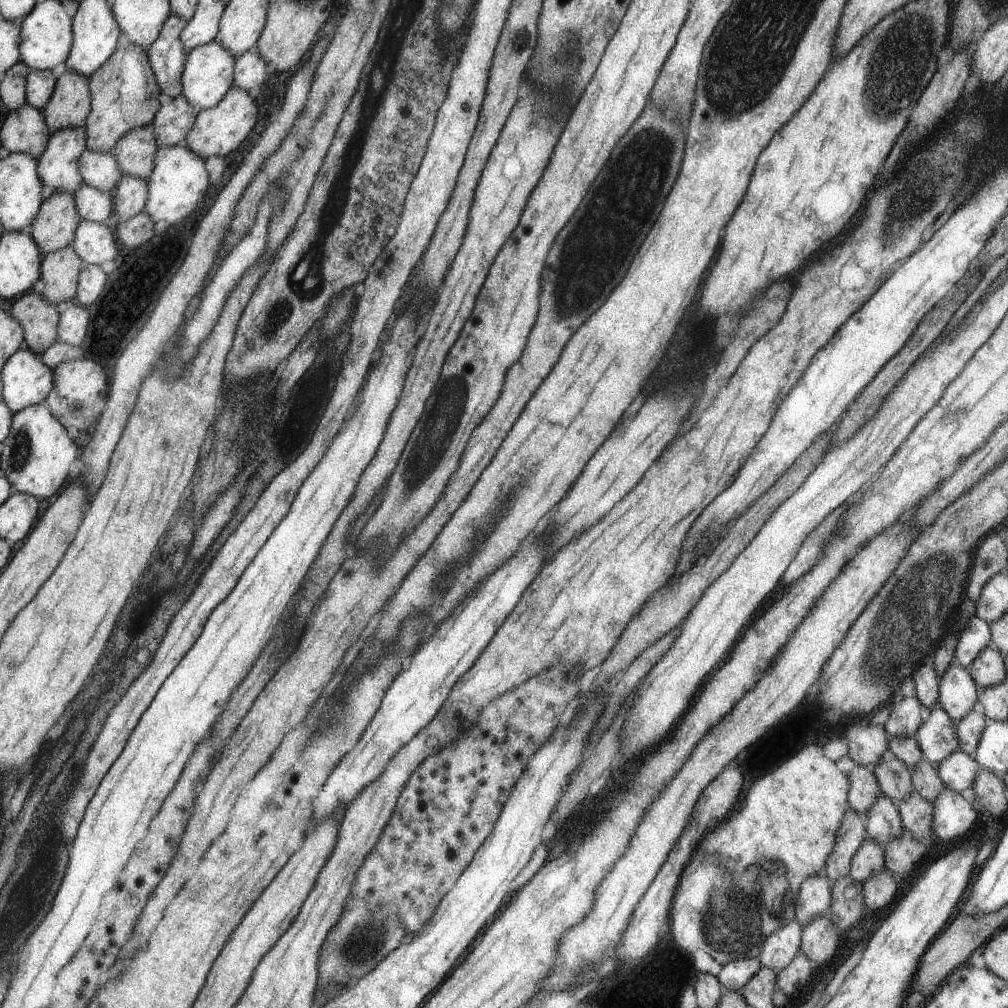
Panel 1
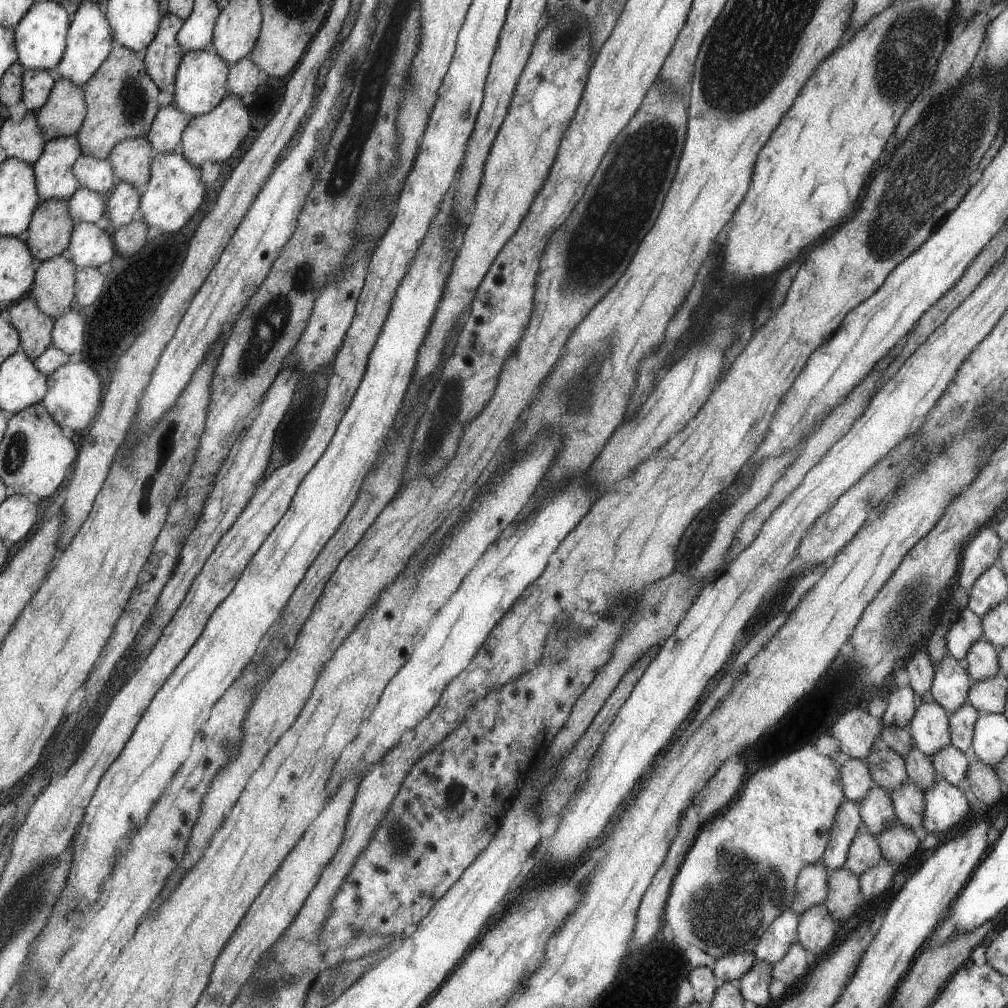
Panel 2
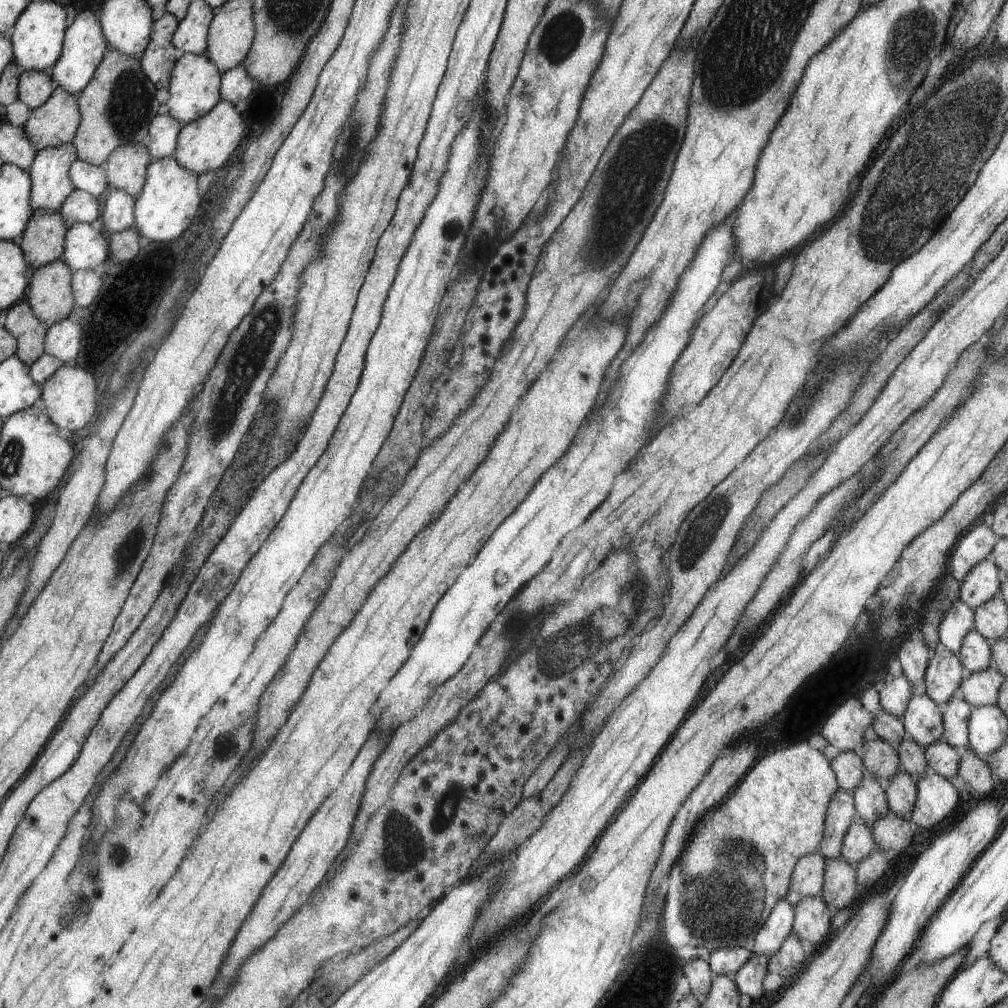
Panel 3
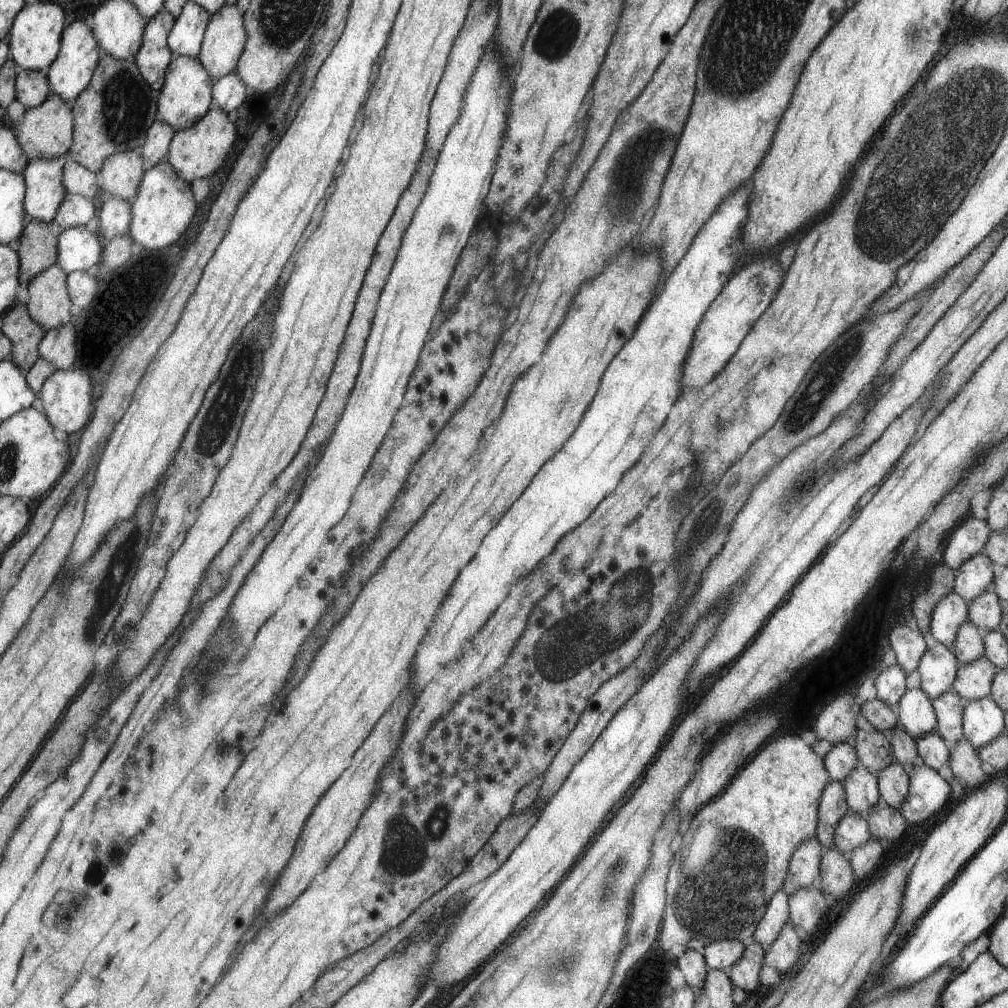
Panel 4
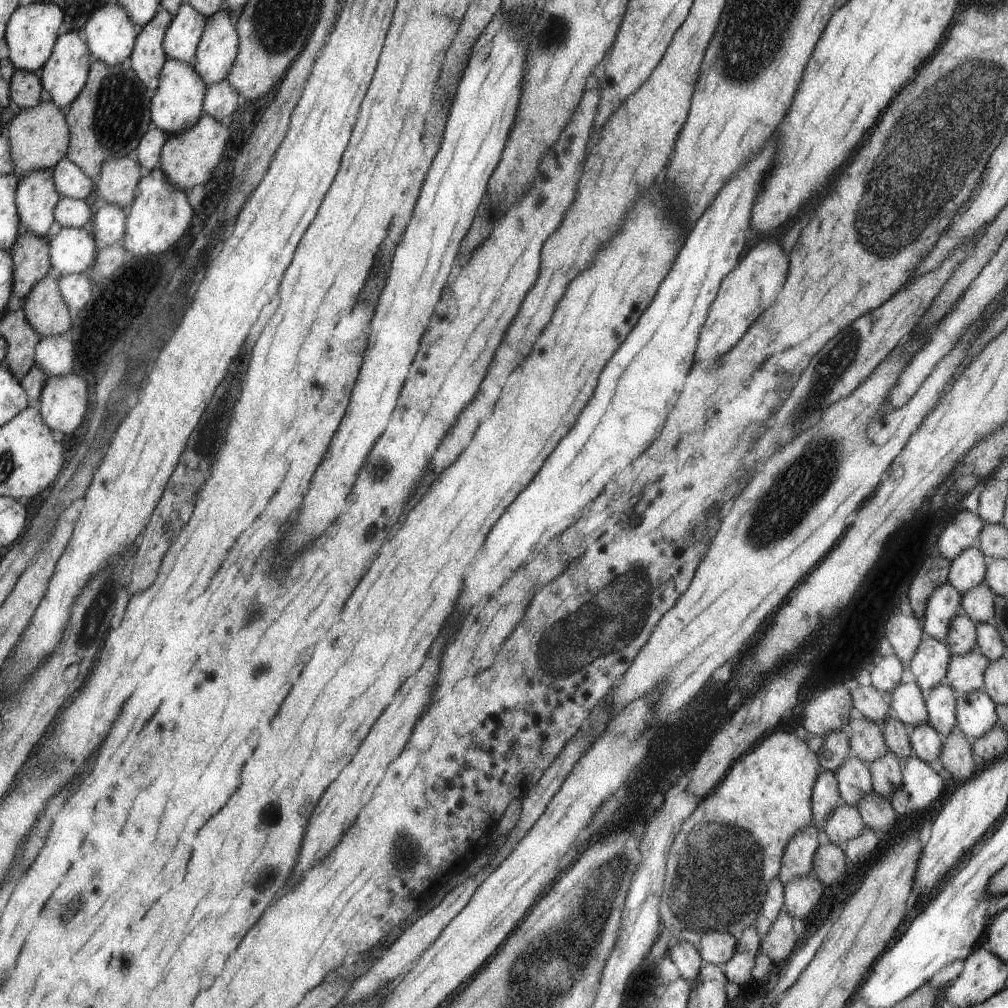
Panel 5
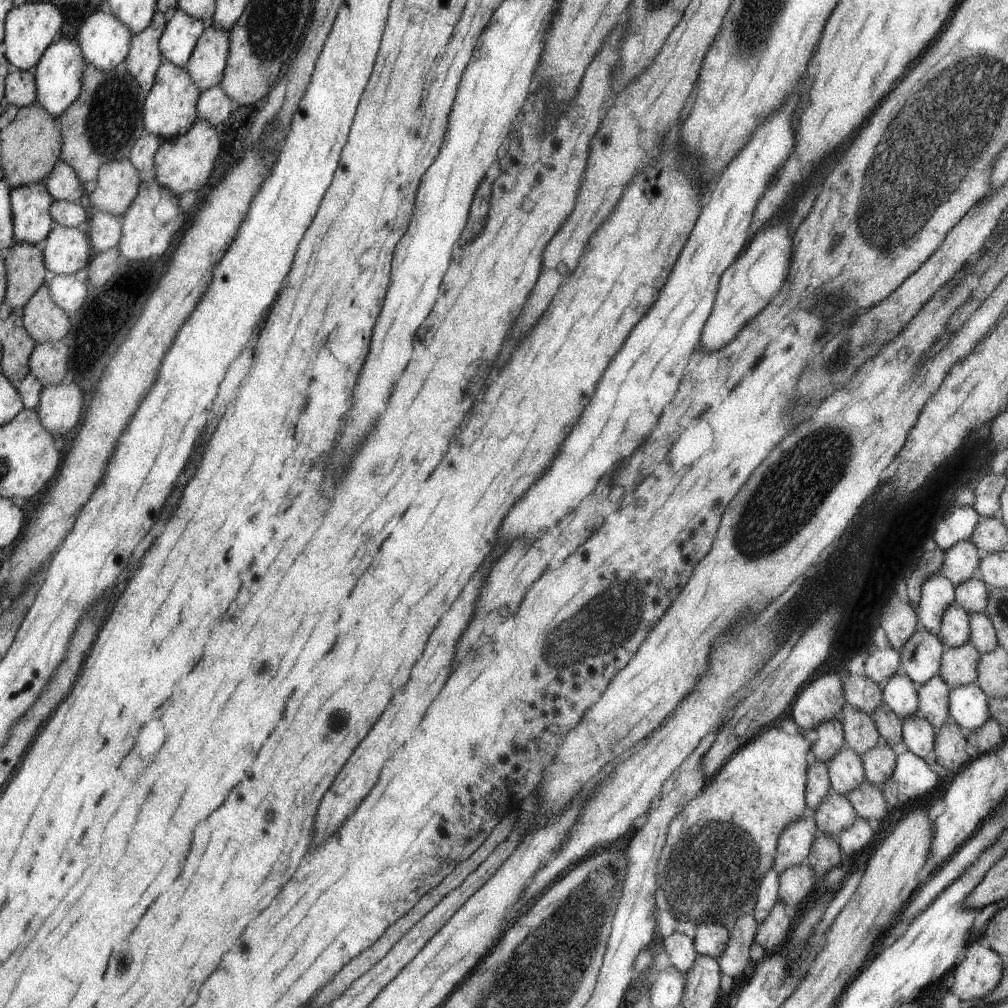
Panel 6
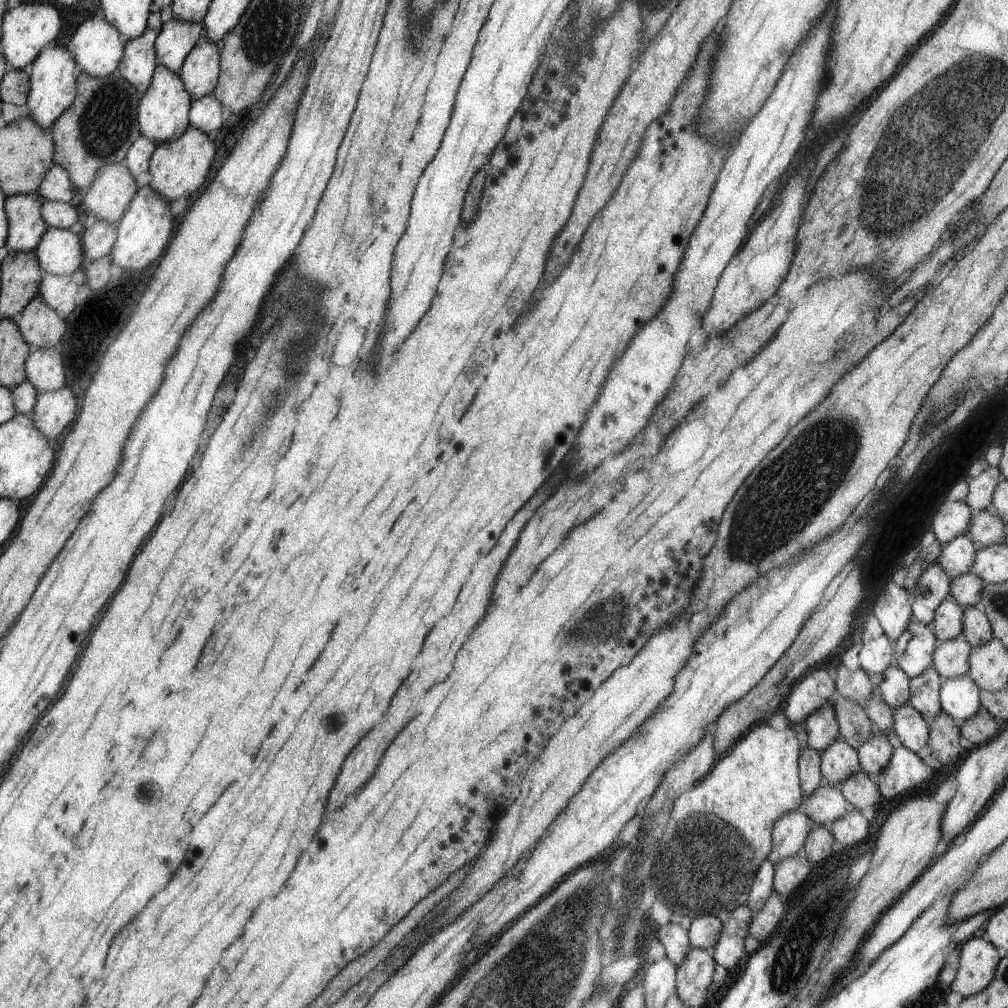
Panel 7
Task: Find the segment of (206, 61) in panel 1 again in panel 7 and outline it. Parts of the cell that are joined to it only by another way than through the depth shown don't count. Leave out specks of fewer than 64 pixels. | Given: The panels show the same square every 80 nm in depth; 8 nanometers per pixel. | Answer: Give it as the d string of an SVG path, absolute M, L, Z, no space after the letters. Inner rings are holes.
M159 62L153 73L152 86L142 96L138 104L137 122L144 138L154 140L154 144L166 144L178 140L190 128L189 112L193 107L192 94L186 89L185 82L176 72L170 72Z

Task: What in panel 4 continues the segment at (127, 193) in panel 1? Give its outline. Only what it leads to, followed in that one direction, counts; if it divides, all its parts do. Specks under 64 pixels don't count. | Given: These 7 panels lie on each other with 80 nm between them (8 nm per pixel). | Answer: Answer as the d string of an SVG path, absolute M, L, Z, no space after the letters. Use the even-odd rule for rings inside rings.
M104 196L99 199L96 214L100 218L100 232L106 240L126 235L131 225L131 206L127 200Z

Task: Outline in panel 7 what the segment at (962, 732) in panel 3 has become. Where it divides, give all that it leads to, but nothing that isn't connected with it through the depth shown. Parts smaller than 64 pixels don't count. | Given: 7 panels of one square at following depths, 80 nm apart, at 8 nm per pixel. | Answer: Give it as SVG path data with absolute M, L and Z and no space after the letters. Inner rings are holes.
M932 667L922 670L918 676L910 679L910 700L908 703L922 714L924 720L930 723L934 716L942 711L940 706L940 686L943 679Z

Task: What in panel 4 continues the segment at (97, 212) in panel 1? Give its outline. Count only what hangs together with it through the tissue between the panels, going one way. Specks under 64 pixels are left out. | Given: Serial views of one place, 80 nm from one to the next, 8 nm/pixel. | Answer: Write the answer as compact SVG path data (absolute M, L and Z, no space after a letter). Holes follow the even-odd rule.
M68 193L53 221L65 229L86 225L96 215L98 204L99 200L94 201L79 194Z

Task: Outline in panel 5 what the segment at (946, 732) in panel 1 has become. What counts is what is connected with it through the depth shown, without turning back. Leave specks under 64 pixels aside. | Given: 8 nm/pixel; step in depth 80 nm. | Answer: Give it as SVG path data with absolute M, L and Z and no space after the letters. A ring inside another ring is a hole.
M899 682L890 696L890 716L911 726L912 730L929 722L925 698L917 683Z

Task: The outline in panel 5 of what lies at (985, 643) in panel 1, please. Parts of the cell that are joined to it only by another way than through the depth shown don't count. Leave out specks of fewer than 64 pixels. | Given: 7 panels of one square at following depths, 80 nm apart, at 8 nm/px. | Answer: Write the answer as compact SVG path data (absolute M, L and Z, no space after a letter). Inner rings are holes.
M946 583L936 588L927 601L921 627L936 640L945 642L949 626L961 608L961 594Z

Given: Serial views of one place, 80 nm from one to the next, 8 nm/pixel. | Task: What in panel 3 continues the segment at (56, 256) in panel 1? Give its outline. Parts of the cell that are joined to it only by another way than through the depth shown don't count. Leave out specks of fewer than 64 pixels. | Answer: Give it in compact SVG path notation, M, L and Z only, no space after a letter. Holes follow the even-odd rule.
M62 259L34 271L27 300L33 312L50 326L66 319L72 310L75 298L72 298L70 274L69 265Z

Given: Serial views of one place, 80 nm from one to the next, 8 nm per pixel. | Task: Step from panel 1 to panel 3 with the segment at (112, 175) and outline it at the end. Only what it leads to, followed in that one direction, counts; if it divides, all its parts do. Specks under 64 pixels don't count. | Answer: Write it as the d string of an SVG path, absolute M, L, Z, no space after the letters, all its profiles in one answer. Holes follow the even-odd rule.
M78 158L71 164L69 175L75 189L89 192L98 200L110 189L104 165L93 165Z

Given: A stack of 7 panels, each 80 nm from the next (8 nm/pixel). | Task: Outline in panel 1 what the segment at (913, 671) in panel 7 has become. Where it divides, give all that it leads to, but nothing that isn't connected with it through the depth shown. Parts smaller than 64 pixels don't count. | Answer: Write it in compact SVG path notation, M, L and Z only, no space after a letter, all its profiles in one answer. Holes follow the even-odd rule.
M958 659L939 680L938 700L954 724L960 722L970 711L978 709L979 688Z

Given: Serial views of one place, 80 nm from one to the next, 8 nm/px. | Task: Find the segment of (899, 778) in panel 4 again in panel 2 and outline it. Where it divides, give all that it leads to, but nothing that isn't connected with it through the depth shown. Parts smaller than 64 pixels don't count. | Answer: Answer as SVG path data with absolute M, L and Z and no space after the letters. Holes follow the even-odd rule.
M909 780L896 791L890 792L897 819L908 828L922 828L925 794Z

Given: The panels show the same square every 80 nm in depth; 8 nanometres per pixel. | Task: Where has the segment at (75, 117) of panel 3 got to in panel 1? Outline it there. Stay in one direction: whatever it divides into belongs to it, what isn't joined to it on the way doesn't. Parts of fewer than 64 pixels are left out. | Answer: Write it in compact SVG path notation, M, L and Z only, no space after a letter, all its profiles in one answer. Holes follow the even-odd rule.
M64 66L59 73L57 90L43 110L50 132L84 125L91 110L89 77Z

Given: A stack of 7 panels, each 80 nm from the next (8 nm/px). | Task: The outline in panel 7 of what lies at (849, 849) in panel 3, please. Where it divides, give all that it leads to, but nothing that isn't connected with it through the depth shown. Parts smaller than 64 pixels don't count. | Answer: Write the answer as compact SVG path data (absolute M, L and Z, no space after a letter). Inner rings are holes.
M822 782L818 789L804 798L800 806L800 810L808 814L815 825L826 827L829 831L839 818L848 814L851 808L840 788L826 782Z

